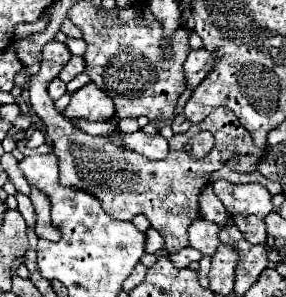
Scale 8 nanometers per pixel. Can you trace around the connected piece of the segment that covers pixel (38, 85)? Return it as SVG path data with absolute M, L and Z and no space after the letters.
M49 41L43 51L39 73L29 77L29 105L33 113L41 119L47 143L53 147L53 153L59 161L59 183L63 187L89 191L93 197L101 201L103 211L113 219L131 221L139 213L145 215L151 227L157 229L165 239L165 251L169 255L189 247L187 229L191 227L193 221L201 219L199 193L207 183L211 183L211 175L217 173L235 155L253 155L255 159L261 159L265 155L265 149L253 143L249 131L239 123L233 111L225 107L219 107L221 111L213 111L205 119L210 122L207 131L215 137L215 147L205 159L199 161L189 157L189 153L185 153L183 149L189 139L189 133L173 135L173 139L169 141L169 153L161 161L149 161L143 155L125 151L105 135L101 137L87 135L81 129L77 129L69 119L65 119L61 113L57 113L53 107L53 99L49 99L47 95L49 81L53 81L61 73L61 69L67 65L69 59L71 53L65 43Z

